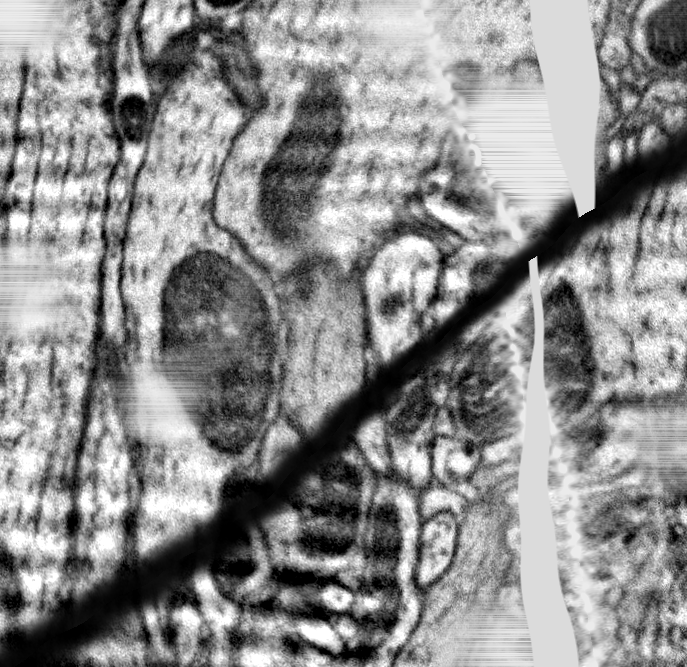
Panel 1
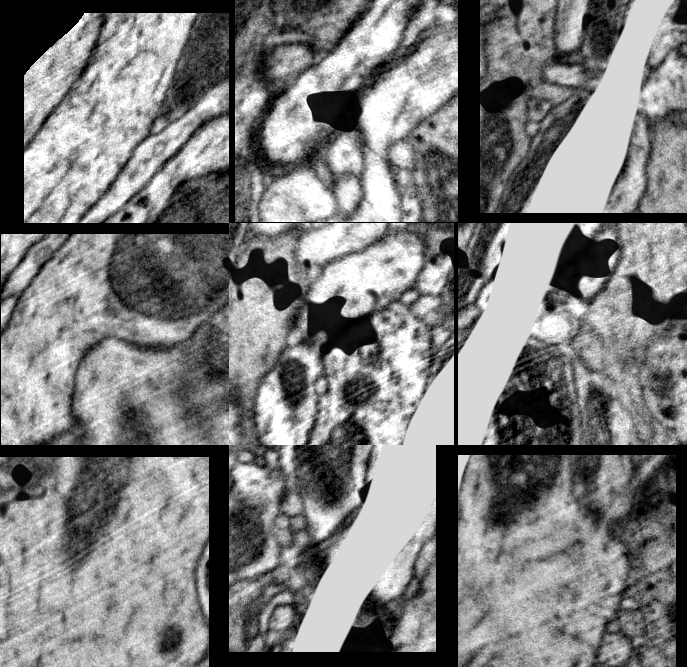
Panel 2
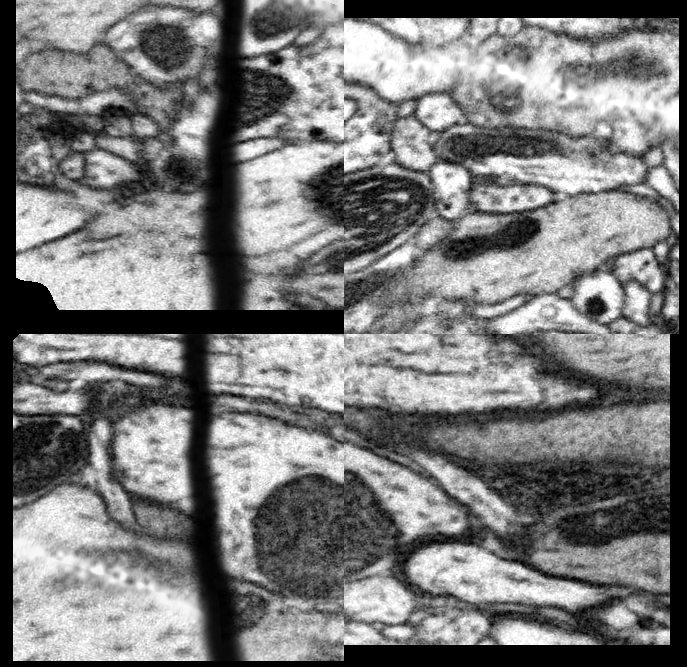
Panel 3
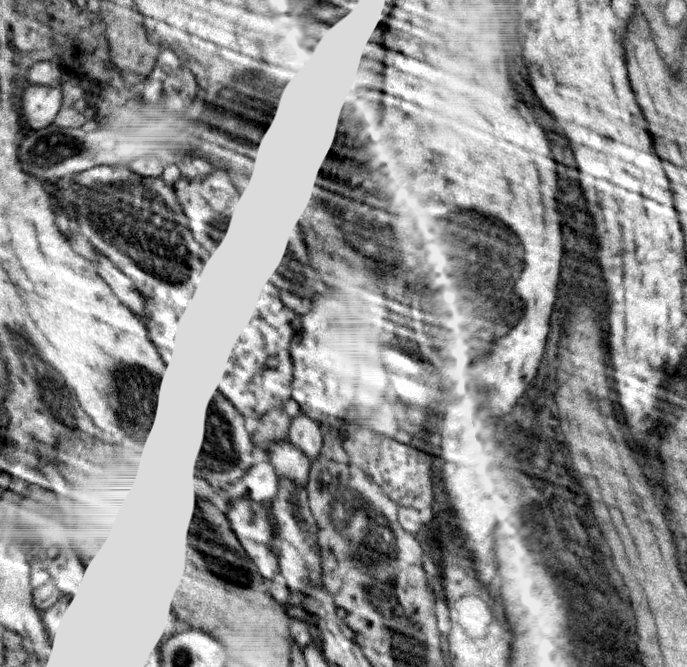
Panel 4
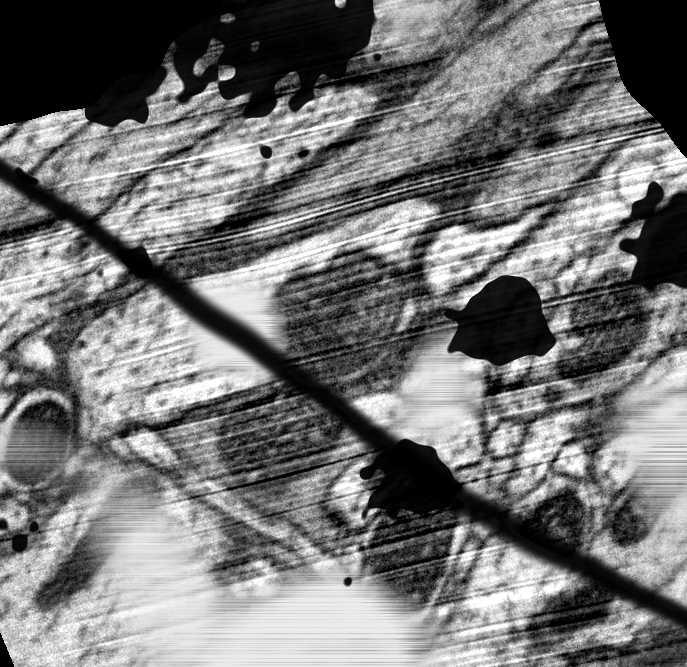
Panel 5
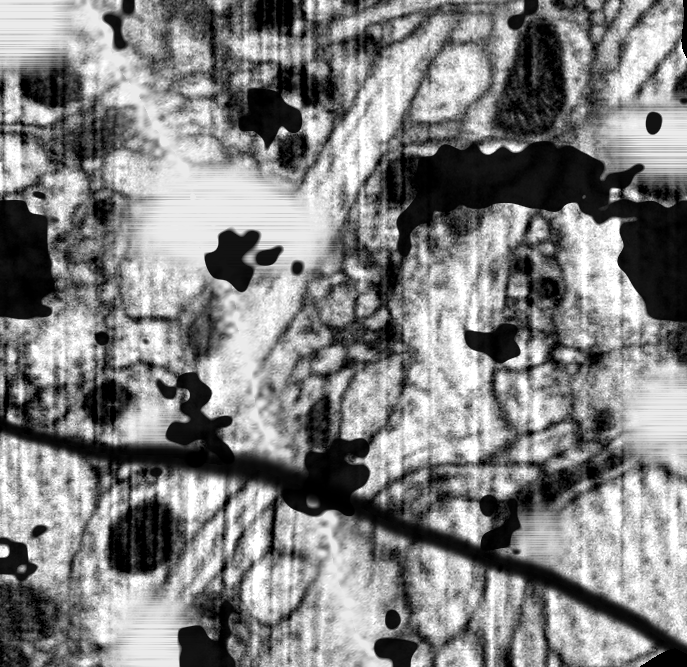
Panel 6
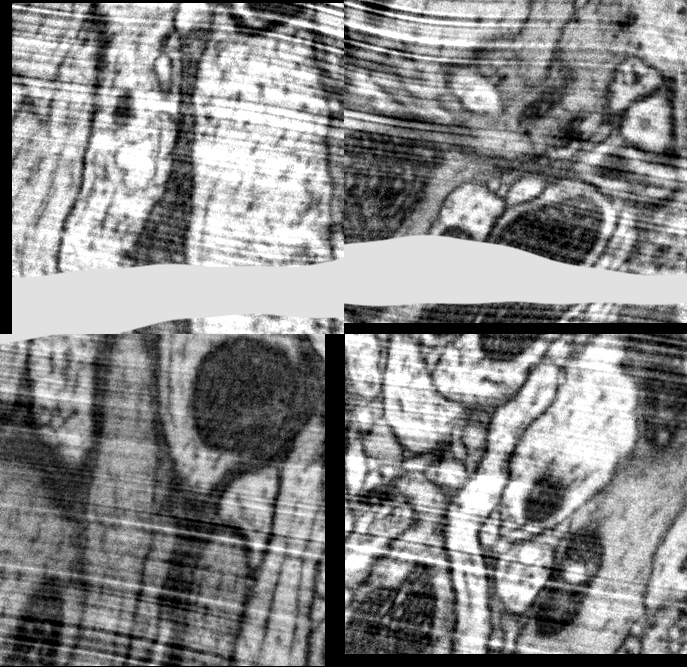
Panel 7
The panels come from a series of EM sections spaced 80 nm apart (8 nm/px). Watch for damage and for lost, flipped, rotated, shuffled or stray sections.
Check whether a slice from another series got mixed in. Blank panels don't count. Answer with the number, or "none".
6

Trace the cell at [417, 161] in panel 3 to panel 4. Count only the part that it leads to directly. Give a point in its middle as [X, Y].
[275, 425]

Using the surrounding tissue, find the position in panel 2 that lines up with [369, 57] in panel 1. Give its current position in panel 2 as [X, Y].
[108, 568]

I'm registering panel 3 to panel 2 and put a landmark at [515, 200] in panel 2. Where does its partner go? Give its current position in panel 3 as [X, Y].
[527, 148]

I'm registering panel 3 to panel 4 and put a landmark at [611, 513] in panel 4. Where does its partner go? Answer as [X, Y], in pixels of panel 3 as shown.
[595, 448]

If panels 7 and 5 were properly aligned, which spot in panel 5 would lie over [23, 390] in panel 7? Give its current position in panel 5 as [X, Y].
[228, 116]

